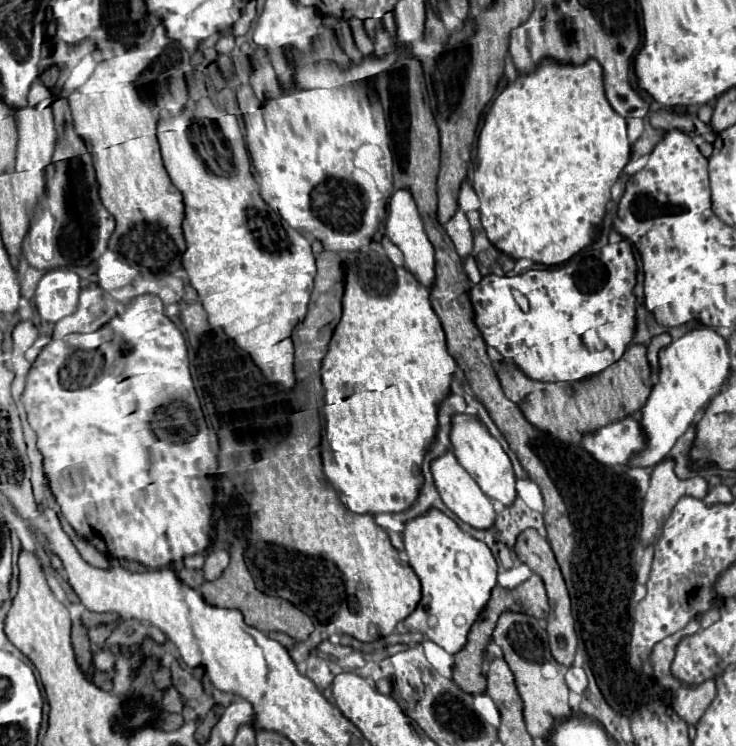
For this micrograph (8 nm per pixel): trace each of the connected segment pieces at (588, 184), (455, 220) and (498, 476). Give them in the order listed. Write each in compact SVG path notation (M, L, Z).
M543 59L535 71L531 73L521 73L517 75L515 81L507 83L507 87L497 95L497 99L493 101L485 123L481 127L479 133L479 141L477 141L477 169L475 169L475 179L473 179L473 187L475 193L481 201L481 223L483 229L489 237L489 241L503 253L511 255L513 259L531 259L535 263L545 263L545 265L559 265L569 261L577 251L585 249L587 245L593 243L593 237L601 225L601 219L605 215L605 205L611 199L611 185L617 181L621 169L625 167L625 163L629 161L629 153L631 153L631 143L627 139L627 123L621 115L617 115L613 111L613 107L609 105L605 91L603 91L603 69L595 59L587 59L581 65L563 65L555 59Z
M457 209L457 213L447 221L445 225L449 237L453 239L455 243L455 249L461 257L469 255L473 251L473 235L471 235L471 229L469 229L469 221L463 213L463 209Z
M455 413L451 417L451 447L453 453L457 457L457 461L467 469L467 473L477 481L477 485L481 487L481 491L491 497L497 499L503 505L511 505L515 501L515 475L513 475L513 467L511 461L507 457L507 453L503 451L501 443L489 433L489 429L473 415L467 413Z

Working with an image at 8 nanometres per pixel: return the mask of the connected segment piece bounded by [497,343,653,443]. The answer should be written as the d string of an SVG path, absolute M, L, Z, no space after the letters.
M631 343L625 355L603 369L593 377L593 391L585 391L585 383L575 383L575 395L567 383L543 383L529 379L513 361L501 361L497 365L497 377L505 395L517 403L527 417L541 431L549 431L553 437L565 443L579 443L587 425L605 425L609 421L621 421L629 417L633 411L639 411L649 393L651 393L651 369L645 357L645 347Z

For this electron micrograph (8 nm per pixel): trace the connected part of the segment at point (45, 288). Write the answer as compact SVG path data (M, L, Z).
M71 269L47 271L35 291L33 305L41 321L57 323L59 319L75 313L81 291L81 279Z

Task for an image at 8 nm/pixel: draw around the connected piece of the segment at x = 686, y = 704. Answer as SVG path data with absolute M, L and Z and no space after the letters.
M709 679L709 681L701 683L701 685L679 687L675 693L673 693L673 709L675 709L675 713L685 723L695 725L701 719L701 715L705 713L705 709L709 707L709 703L713 701L713 697L715 697L715 681Z

